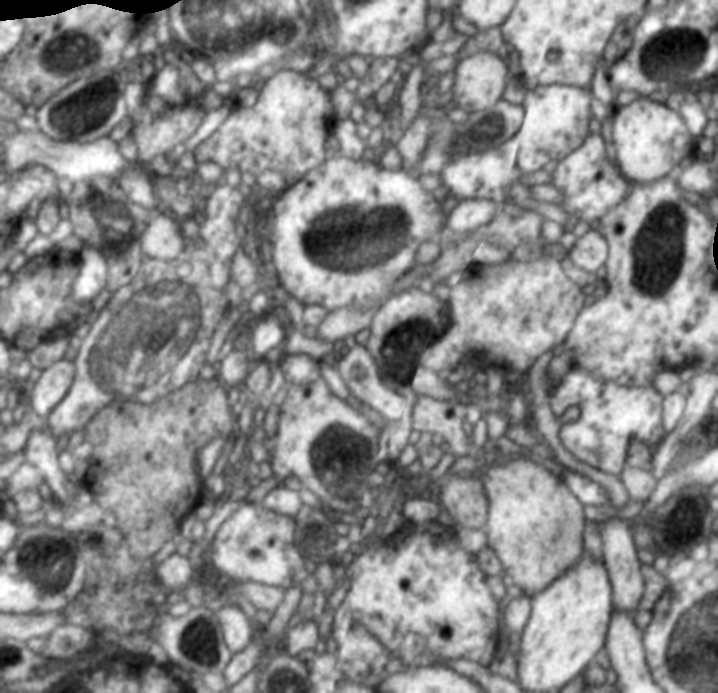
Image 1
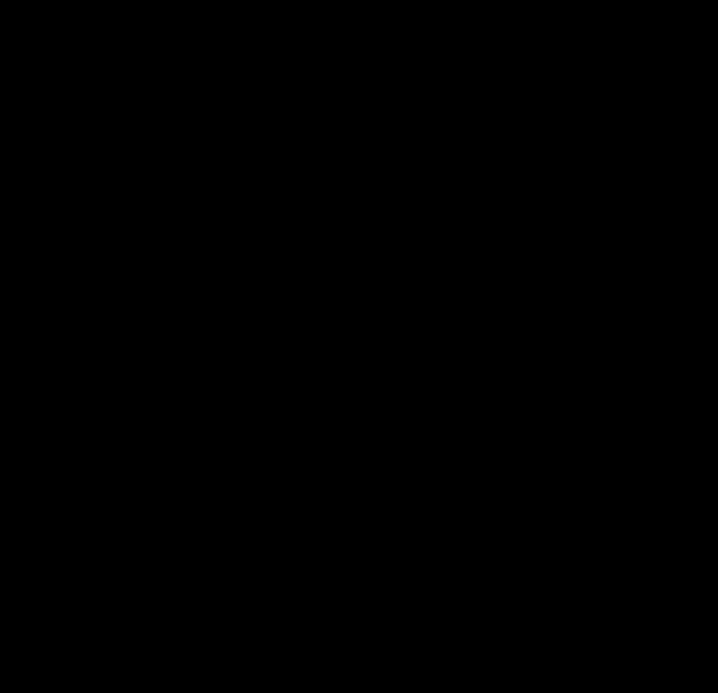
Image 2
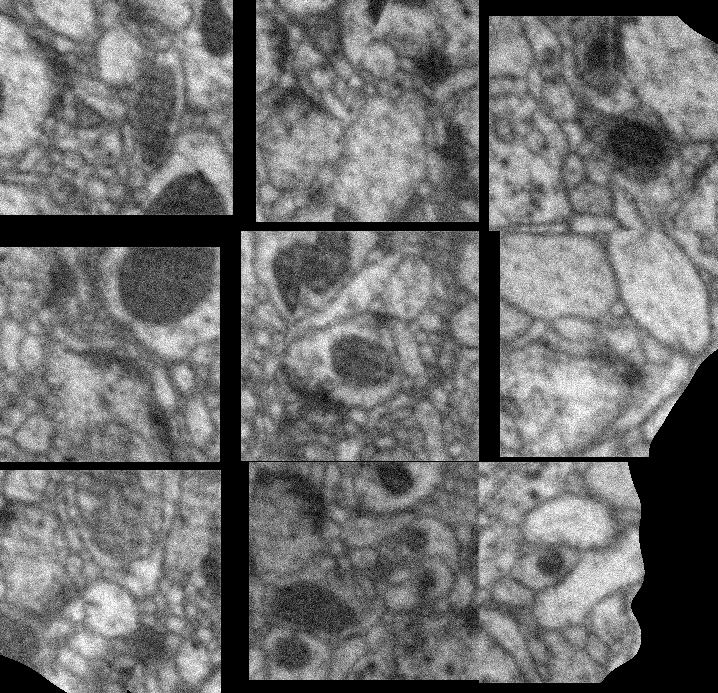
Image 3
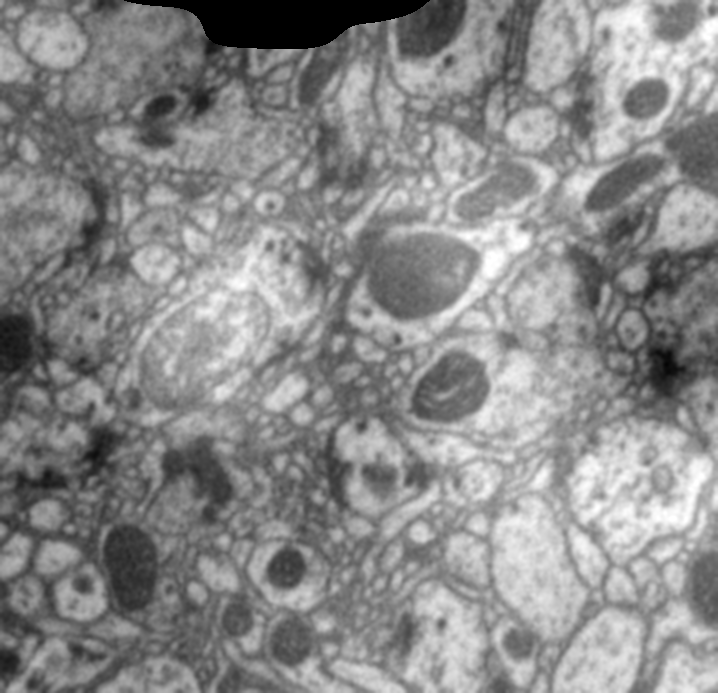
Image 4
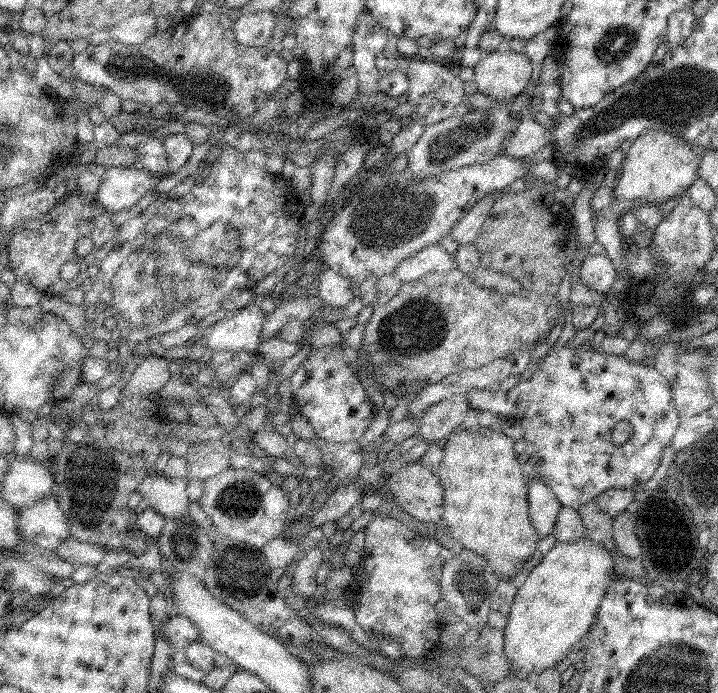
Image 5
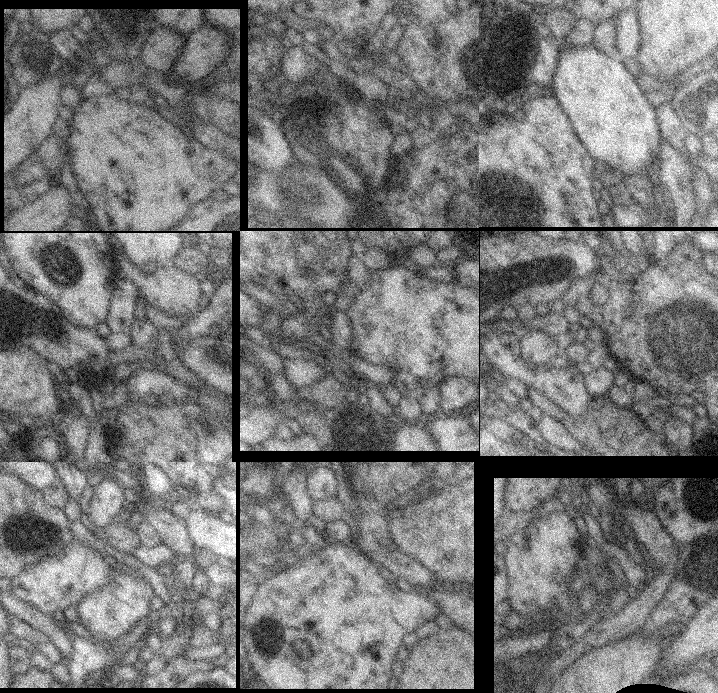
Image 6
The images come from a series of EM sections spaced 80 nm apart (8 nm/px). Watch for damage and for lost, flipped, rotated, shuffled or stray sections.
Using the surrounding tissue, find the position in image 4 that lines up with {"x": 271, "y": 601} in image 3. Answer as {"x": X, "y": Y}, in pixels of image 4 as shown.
{"x": 116, "y": 534}

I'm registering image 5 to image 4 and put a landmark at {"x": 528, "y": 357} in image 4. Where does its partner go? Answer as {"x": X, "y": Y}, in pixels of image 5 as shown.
{"x": 492, "y": 299}

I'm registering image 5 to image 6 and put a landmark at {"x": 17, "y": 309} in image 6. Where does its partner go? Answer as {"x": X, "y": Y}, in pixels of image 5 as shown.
{"x": 656, "y": 90}

